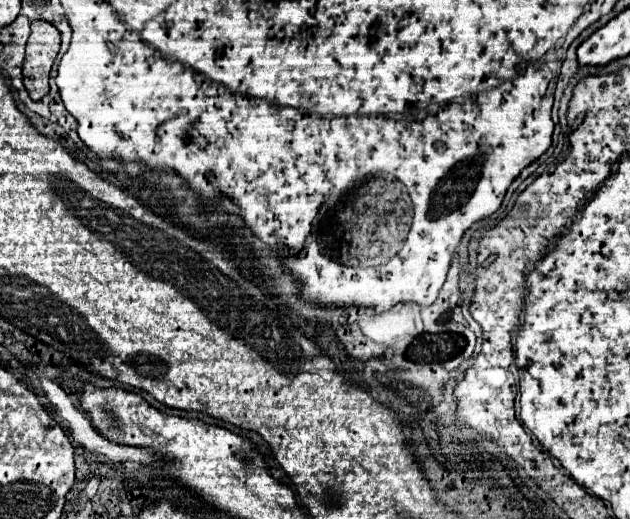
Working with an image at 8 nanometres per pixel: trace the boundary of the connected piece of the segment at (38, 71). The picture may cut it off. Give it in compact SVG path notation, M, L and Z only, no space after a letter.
M32 21L24 59L24 87L34 101L48 95L48 77L60 49L60 31L48 21Z

